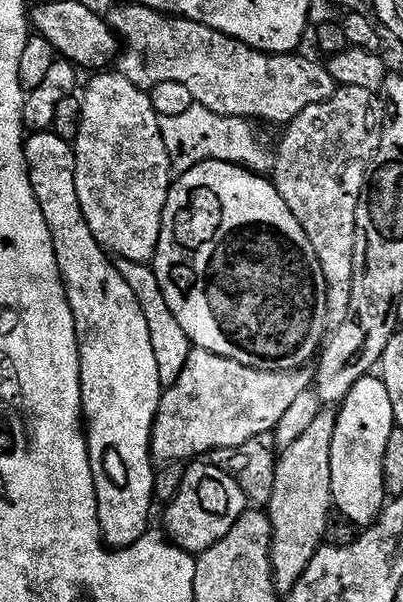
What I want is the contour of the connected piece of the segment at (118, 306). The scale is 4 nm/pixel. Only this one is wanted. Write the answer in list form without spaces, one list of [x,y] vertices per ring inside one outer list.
[[[52,130],[32,132],[24,142],[24,157],[28,163],[30,186],[42,206],[42,214],[54,238],[58,270],[76,323],[76,337],[80,347],[82,419],[86,425],[90,466],[94,474],[100,534],[109,549],[128,550],[149,531],[152,495],[156,492],[157,465],[152,458],[152,427],[162,395],[162,373],[158,358],[154,358],[150,326],[146,326],[146,314],[134,290],[130,290],[126,278],[122,278],[113,257],[100,247],[82,214],[76,189],[76,154],[73,145]]]

